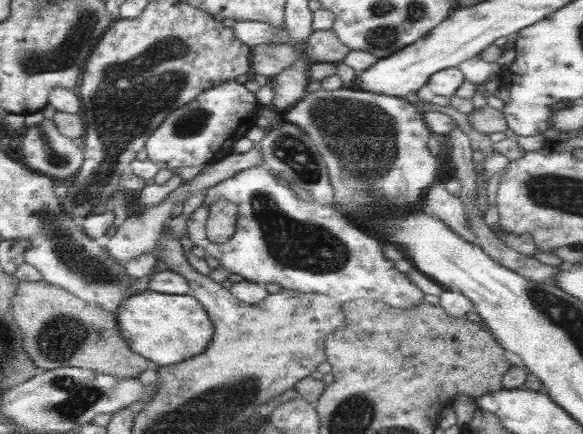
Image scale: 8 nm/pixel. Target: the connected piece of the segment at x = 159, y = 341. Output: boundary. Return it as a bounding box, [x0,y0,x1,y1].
[115,289,212,366]

